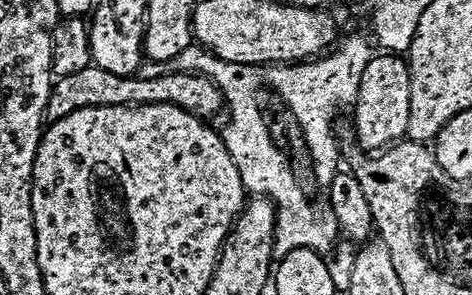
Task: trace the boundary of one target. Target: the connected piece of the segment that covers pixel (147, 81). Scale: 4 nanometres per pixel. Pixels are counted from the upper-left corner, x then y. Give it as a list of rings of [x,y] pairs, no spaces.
[[[99,70],[73,72],[57,77],[50,85],[45,119],[53,122],[88,106],[120,106],[121,104],[175,104],[193,116],[211,118],[224,108],[222,92],[206,76],[197,72],[167,72],[162,76],[121,76]]]

